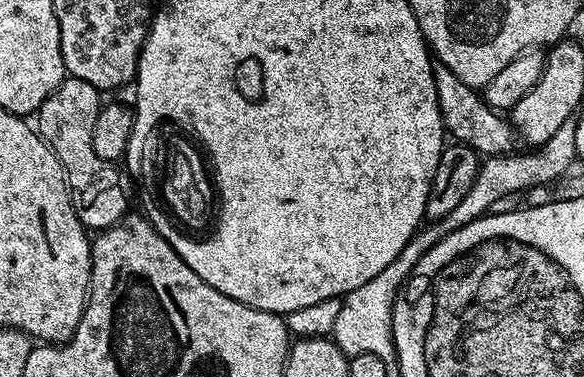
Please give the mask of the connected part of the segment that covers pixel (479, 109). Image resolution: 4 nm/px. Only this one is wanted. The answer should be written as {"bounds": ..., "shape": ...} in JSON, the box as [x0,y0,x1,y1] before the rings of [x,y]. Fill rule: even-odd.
{"bounds":[432,63,516,156],"shape":[[[435,63],[432,68],[435,90],[438,92],[439,110],[445,131],[460,144],[466,144],[482,156],[509,155],[515,148],[516,132],[511,123],[489,107],[483,97],[464,82],[445,64]]]}

